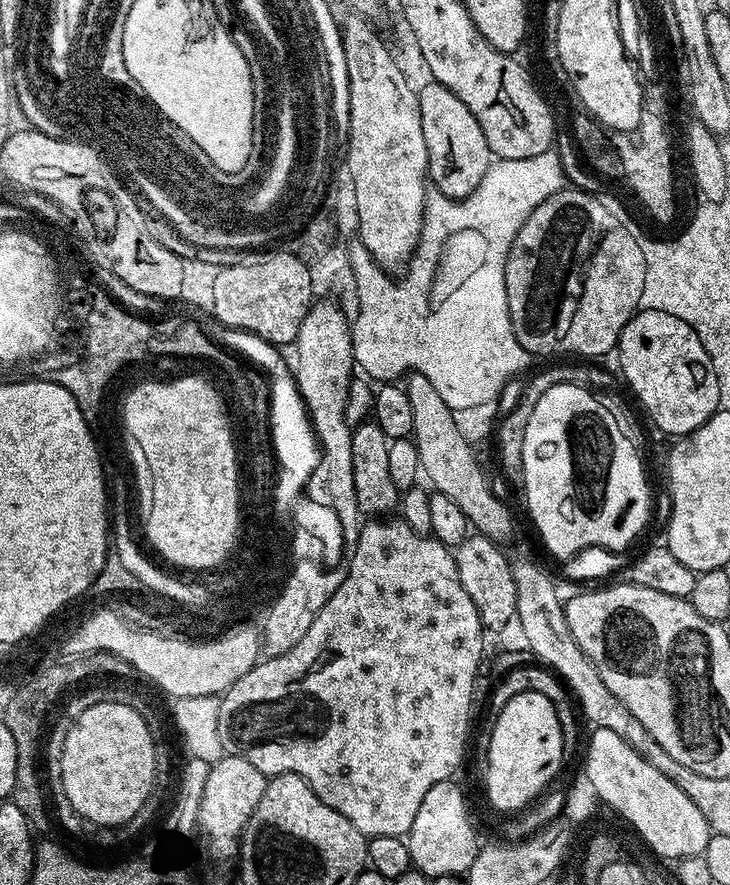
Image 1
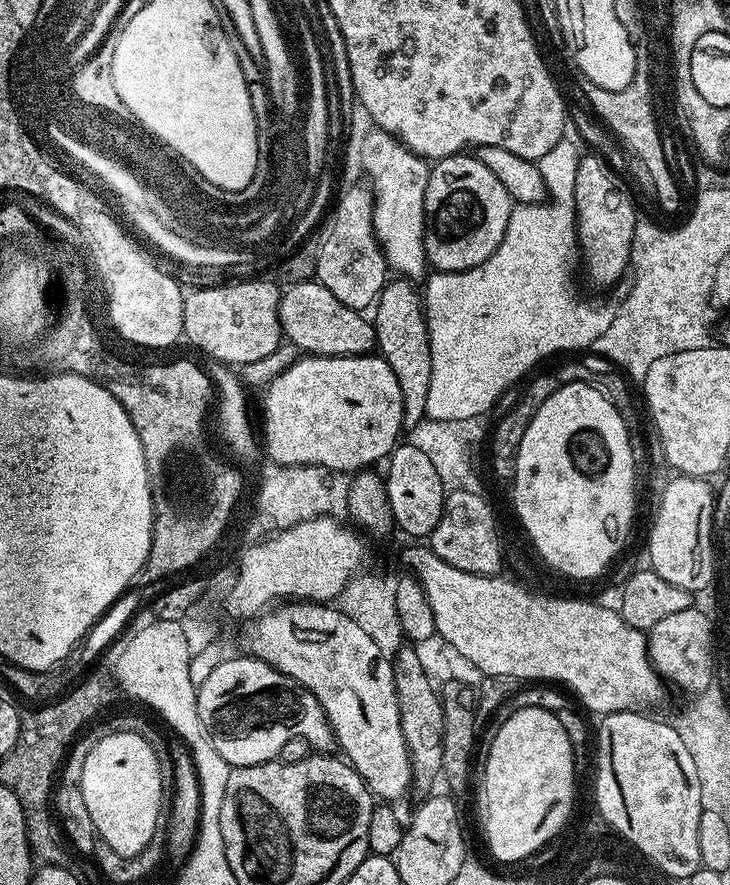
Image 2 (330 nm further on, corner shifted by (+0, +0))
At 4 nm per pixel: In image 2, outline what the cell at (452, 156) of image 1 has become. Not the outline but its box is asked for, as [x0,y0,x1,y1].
[424,154,513,272]

